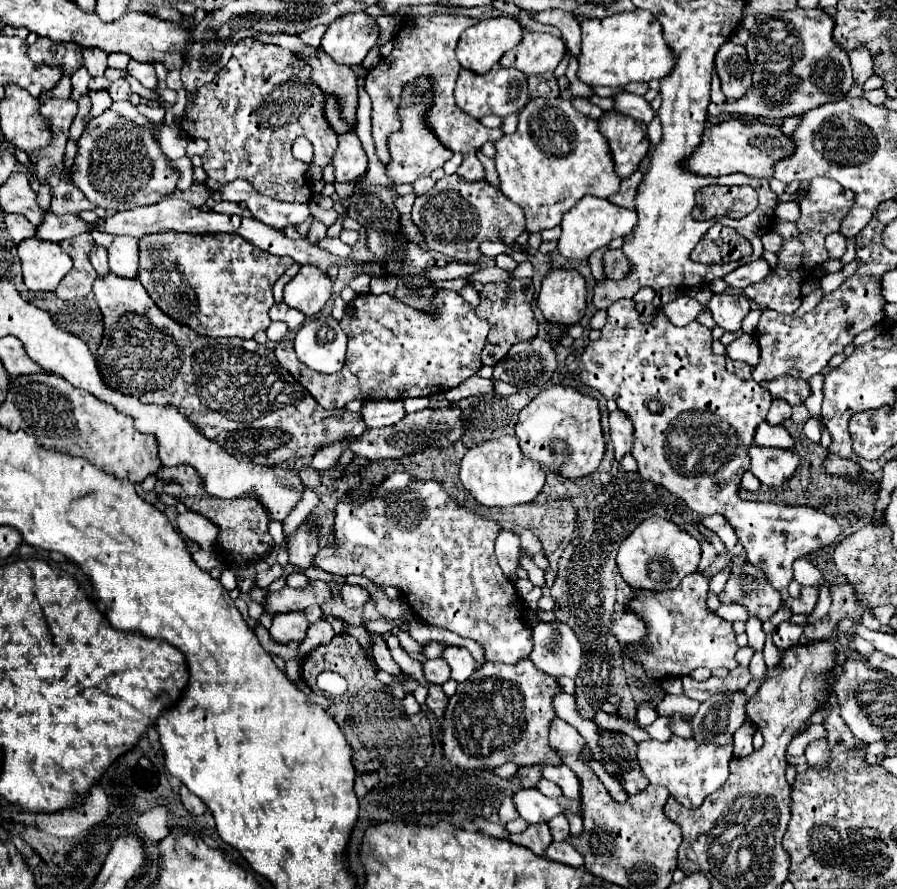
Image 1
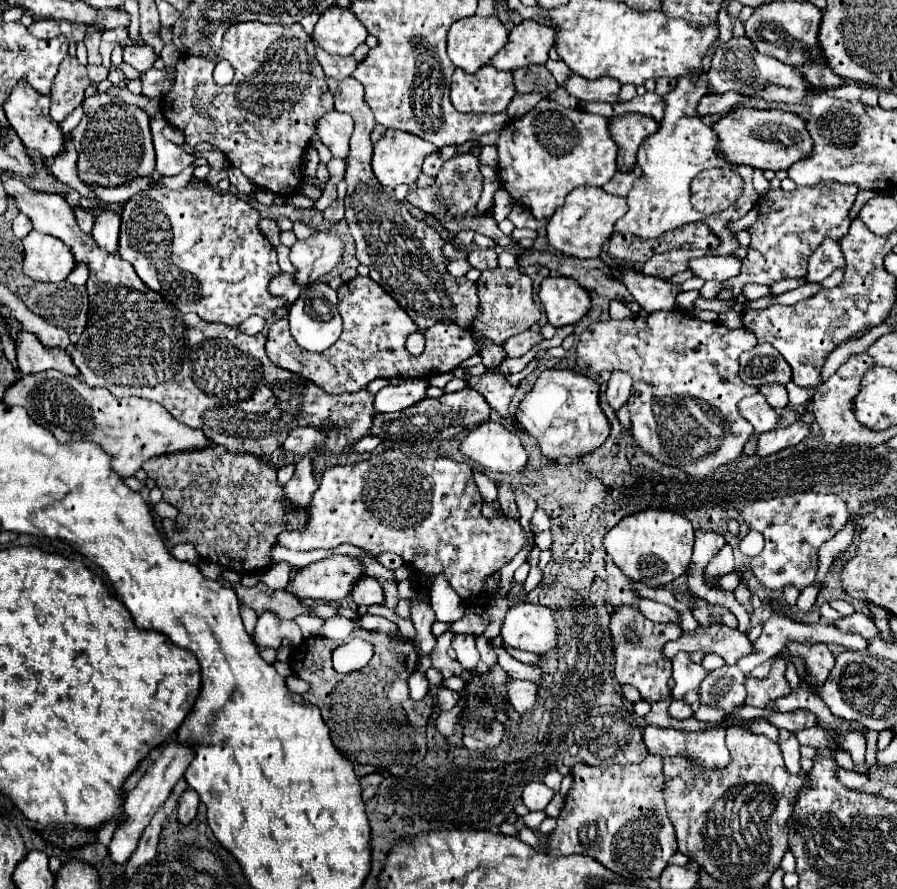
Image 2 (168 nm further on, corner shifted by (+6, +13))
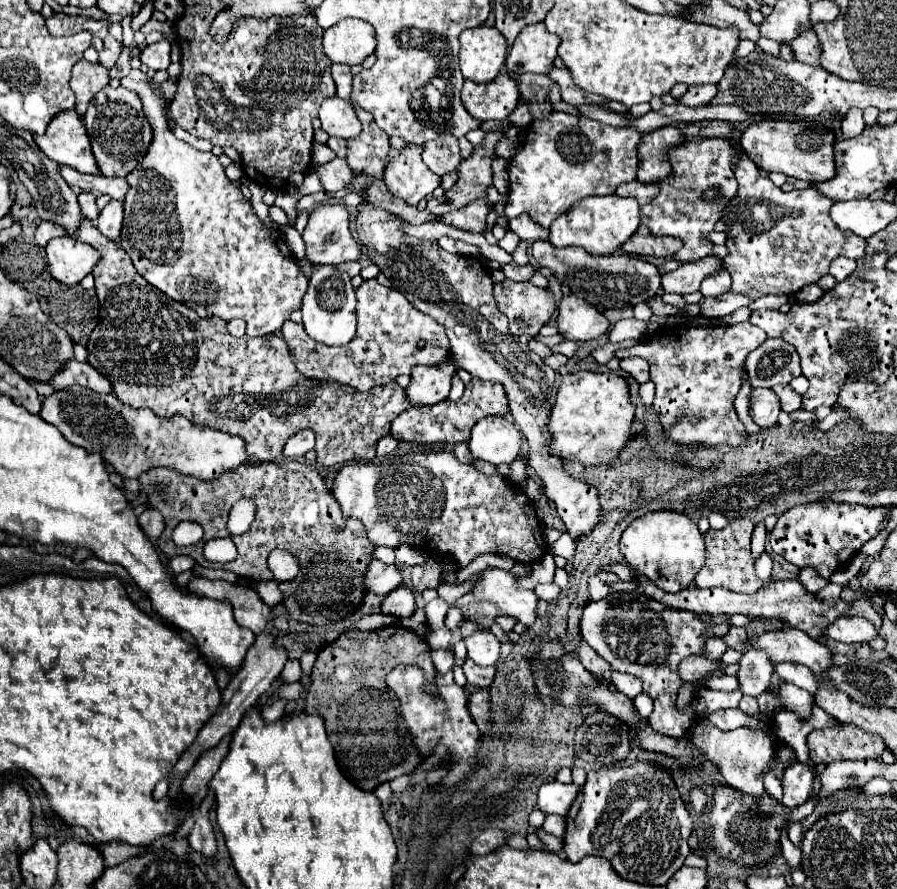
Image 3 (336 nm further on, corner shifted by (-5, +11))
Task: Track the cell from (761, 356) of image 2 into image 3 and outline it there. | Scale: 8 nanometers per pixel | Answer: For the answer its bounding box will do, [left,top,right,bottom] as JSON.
[745,338,801,388]

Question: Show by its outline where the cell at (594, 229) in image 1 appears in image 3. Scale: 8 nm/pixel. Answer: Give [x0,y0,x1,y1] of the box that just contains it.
[549,194,639,256]

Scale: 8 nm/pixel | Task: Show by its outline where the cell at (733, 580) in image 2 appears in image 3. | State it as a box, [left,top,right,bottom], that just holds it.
[751,524,767,562]

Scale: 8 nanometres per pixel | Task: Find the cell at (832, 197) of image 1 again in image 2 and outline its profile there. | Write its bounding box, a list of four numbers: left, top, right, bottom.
[716,182,856,300]

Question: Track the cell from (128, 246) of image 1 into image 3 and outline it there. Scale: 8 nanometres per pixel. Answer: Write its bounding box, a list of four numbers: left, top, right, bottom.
[95,200,123,242]

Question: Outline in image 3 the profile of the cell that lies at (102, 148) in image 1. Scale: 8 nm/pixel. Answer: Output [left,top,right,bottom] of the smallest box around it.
[83,86,153,178]

